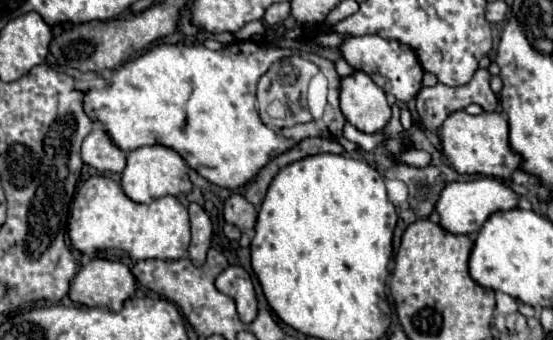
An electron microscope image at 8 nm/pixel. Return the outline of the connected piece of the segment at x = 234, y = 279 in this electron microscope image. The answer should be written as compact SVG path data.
M229 266L227 270L223 270L217 276L215 286L219 292L225 292L235 300L241 322L251 324L255 320L257 300L255 300L253 282L251 282L251 276L241 266Z

